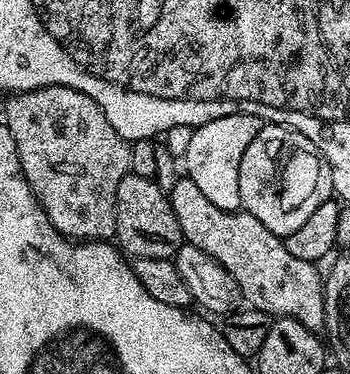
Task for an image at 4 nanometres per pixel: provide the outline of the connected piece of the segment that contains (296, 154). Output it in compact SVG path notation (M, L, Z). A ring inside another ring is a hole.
M266 124L259 135L251 139L251 147L243 151L243 163L239 163L239 195L244 212L255 215L255 219L259 219L267 231L284 239L302 227L320 204L334 196L333 173L311 139L285 125Z

